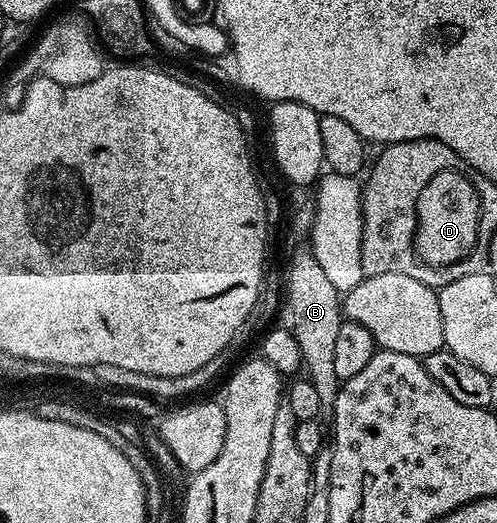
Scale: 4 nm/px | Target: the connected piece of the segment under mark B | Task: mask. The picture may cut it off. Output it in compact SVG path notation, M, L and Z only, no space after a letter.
M310 249L294 252L287 272L287 300L291 316L290 329L299 344L302 367L318 391L324 415L332 415L340 390L340 378L335 373L335 349L339 328L342 326L343 302L341 292L328 279Z

